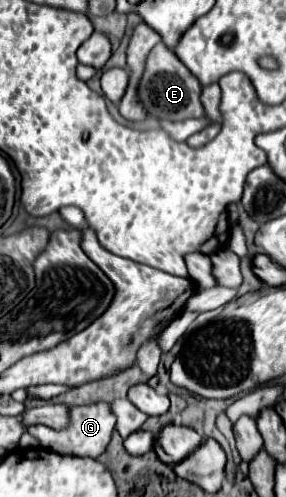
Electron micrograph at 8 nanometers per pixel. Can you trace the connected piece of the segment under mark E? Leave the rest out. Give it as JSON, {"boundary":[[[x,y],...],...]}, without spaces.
{"boundary":[[[157,43],[145,61],[145,71],[139,79],[139,103],[147,111],[149,117],[155,117],[159,121],[183,121],[191,117],[203,117],[203,105],[199,101],[201,95],[201,83],[197,77],[181,63],[181,59],[167,49],[163,43]]]}

